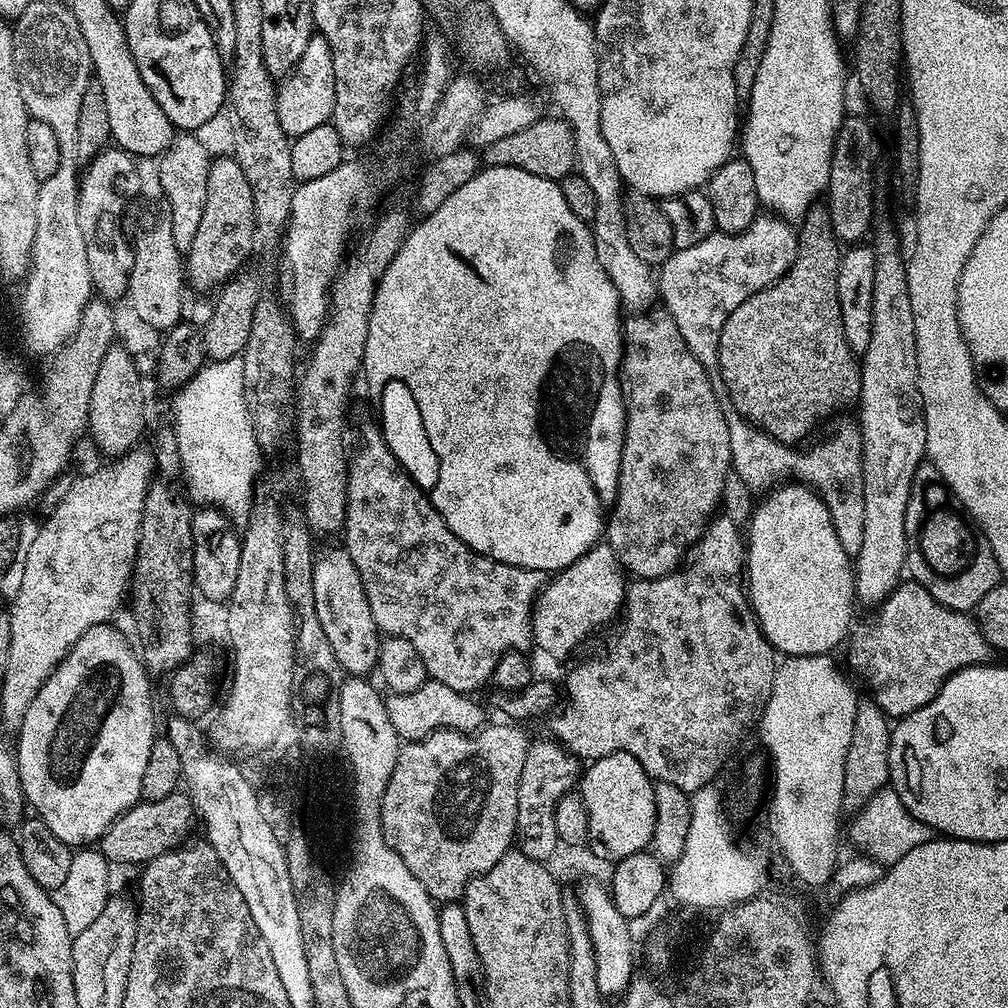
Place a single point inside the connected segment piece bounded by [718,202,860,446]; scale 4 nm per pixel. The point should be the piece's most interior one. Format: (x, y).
(783, 355)

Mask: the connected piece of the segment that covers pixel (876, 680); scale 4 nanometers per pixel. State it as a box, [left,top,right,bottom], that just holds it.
[848,584,989,718]

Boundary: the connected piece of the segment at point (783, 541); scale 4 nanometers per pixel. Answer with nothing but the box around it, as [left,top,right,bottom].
[746,482,857,657]

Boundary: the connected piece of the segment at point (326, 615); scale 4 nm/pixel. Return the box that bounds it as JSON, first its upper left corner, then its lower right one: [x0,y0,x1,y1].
[314,546,382,676]

